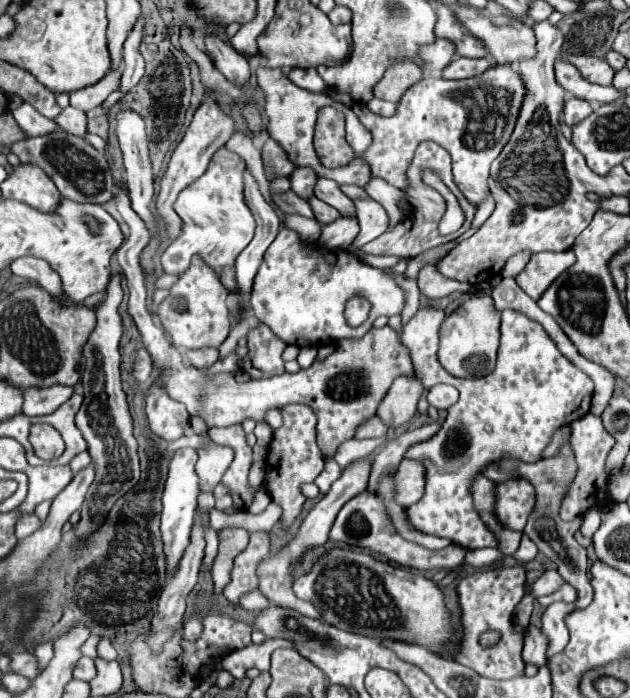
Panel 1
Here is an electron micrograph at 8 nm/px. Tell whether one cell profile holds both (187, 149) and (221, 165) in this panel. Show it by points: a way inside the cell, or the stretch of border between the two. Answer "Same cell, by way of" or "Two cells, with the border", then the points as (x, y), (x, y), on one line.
Two cells, with the border (183, 191), (206, 172), (214, 154), (220, 148), (225, 147)

